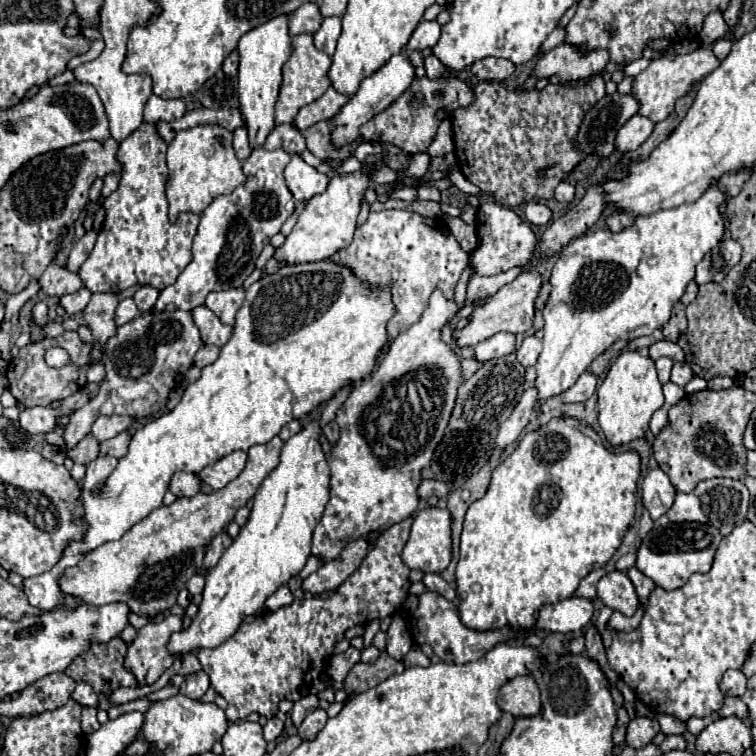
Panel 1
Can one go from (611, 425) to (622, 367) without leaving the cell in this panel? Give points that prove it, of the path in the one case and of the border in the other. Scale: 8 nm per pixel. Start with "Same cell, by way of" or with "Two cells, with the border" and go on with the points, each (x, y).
Same cell, by way of (622, 413)

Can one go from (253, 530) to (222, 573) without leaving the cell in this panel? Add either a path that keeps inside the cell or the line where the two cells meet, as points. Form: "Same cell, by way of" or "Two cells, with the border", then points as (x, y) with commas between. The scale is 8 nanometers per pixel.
Same cell, by way of (255, 535)

